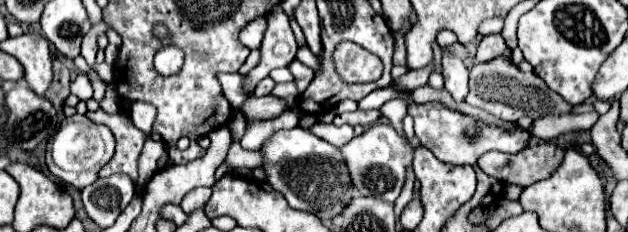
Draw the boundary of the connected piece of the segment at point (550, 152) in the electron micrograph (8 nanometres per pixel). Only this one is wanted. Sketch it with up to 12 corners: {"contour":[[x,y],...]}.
{"contour":[[552,141],[478,159],[490,177],[528,187],[548,179],[564,149]]}

